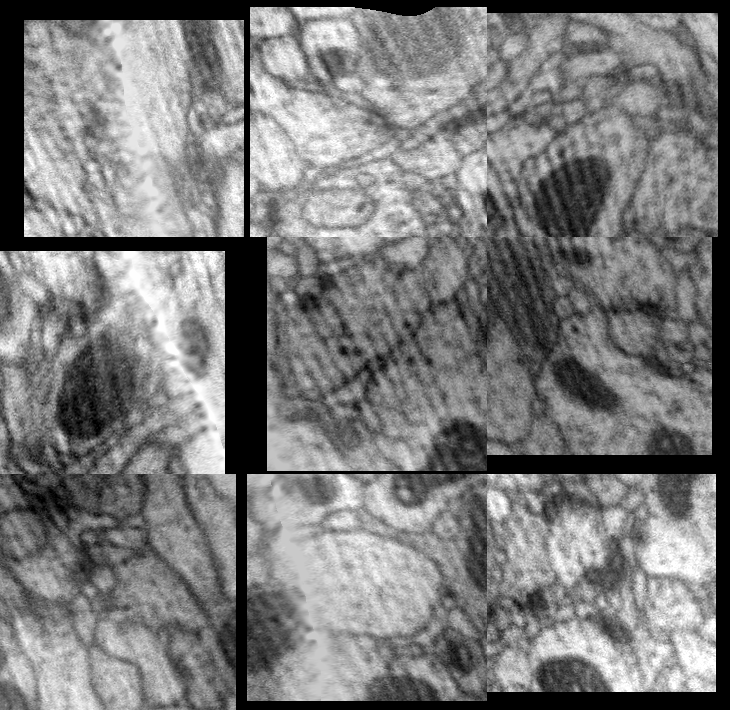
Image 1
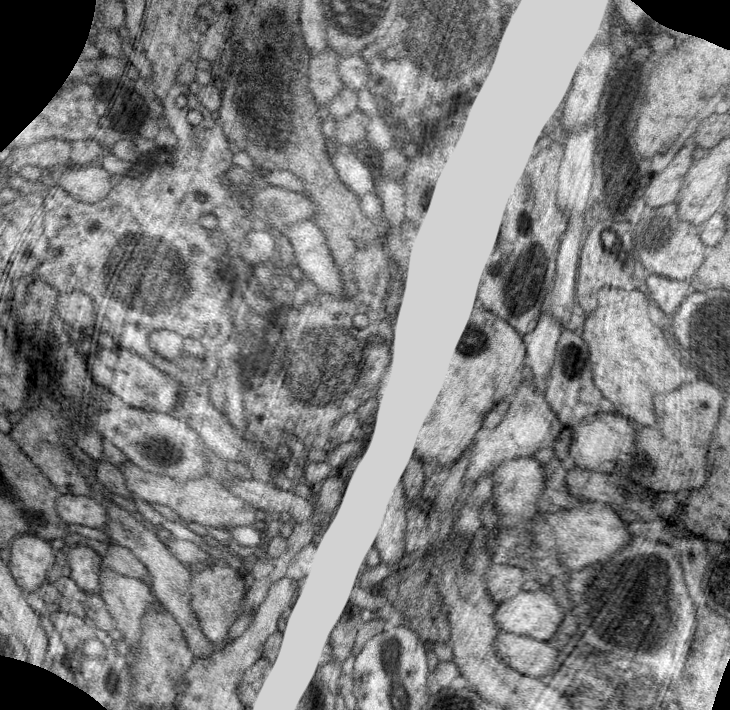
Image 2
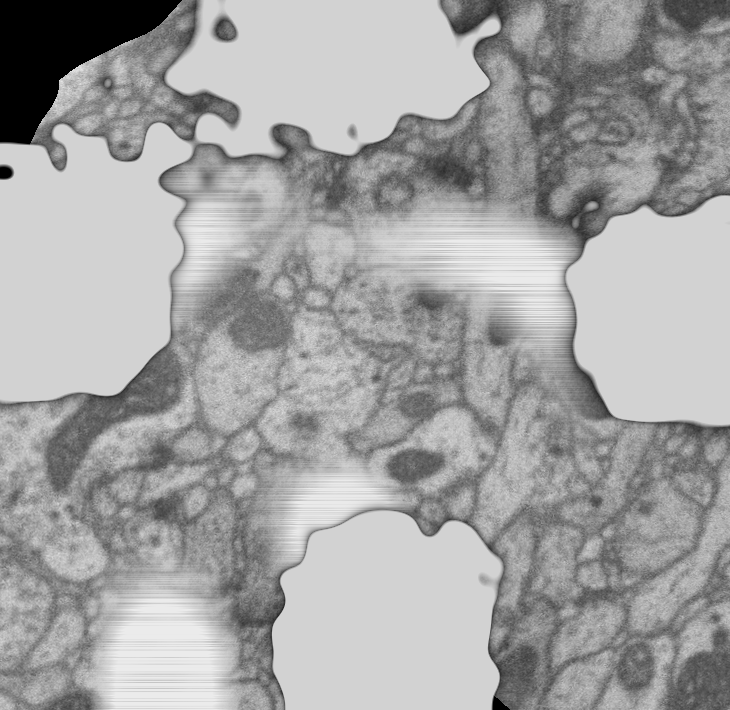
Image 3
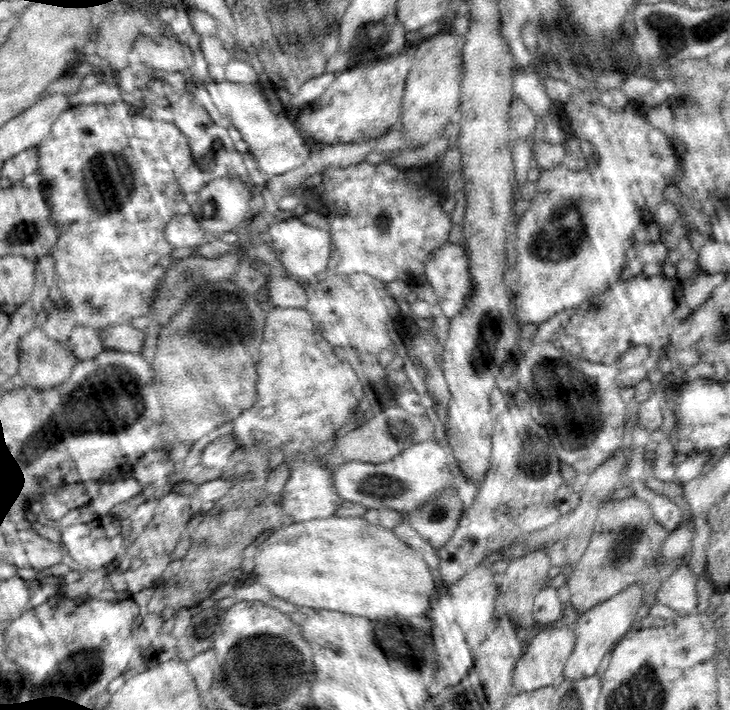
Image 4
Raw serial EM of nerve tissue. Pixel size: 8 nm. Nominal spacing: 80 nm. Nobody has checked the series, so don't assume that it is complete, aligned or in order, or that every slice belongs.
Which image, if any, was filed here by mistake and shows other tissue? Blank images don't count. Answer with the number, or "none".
2

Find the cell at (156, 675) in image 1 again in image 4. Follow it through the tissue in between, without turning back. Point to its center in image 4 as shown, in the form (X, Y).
(547, 655)

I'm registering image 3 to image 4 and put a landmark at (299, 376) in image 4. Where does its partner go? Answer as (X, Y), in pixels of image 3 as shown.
(321, 367)

